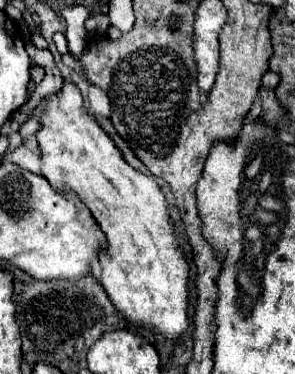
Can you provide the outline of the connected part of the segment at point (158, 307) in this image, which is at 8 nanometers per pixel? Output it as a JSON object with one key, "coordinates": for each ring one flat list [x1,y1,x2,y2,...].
{"coordinates":[[64,81,58,93,52,93,46,97,46,107,40,113,38,121,40,121,40,127,36,131,36,139,42,153,42,175,48,179,48,183,56,191,70,187,82,199,82,203,90,209,92,217,96,219,96,223,106,235,106,249,98,257,102,265,100,283,104,285,112,303,128,319,154,329,152,335,156,339,158,351,170,353,170,345,180,337,180,333,188,329,188,317,186,317,188,263,178,247,176,237,172,235,164,193,160,191,160,187,156,185,152,177,138,173,124,161,114,141,104,133,104,129,94,121,94,117,88,111,84,111,80,89,74,83]]}

